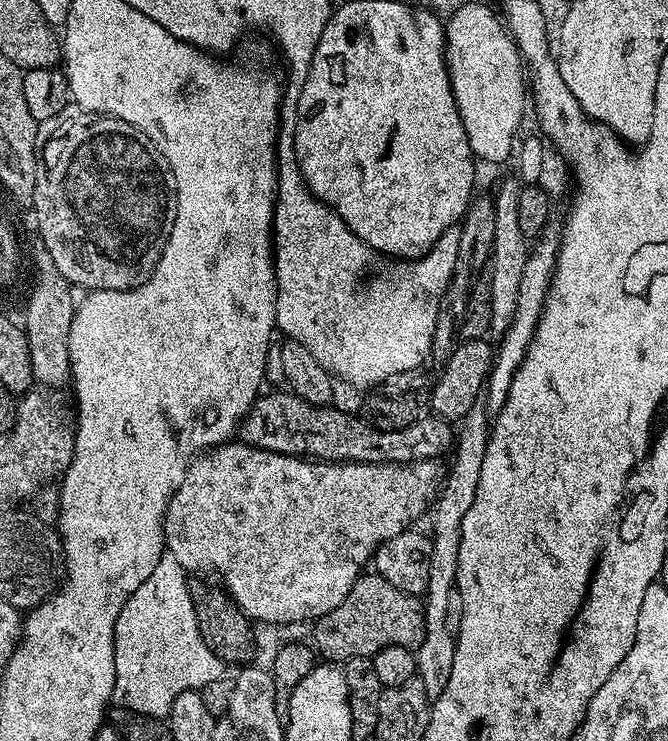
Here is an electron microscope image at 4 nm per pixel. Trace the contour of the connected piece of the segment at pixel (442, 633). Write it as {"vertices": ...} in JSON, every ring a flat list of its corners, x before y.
{"vertices":[[479,396,475,399,467,414,460,421,456,430,452,468,445,477,441,492,437,497,432,520,432,554,428,562,427,590,422,597,424,606,424,637,415,649,416,671,418,678,424,684,429,697,434,698,442,694,446,682,450,678,450,666,454,666,454,650,456,649,455,635,450,631,447,622,447,602,449,594,453,592,457,574,458,546,461,545,462,518,474,502,477,494,478,480,481,478,482,461,486,454,486,446,490,434,490,413,487,397]]}

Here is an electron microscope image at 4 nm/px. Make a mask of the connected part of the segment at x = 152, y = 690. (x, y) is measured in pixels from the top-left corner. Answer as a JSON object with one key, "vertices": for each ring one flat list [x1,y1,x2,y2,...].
{"vertices":[[165,551,164,557,154,566,154,574,134,590,134,594,122,606,118,622,114,626,114,690,112,700,129,712,157,718,167,717,170,706,178,694,195,688,206,687,210,682,225,675,225,665,206,646,198,630,198,618,194,614,194,602,190,598,189,577,184,567,174,558,174,554]]}

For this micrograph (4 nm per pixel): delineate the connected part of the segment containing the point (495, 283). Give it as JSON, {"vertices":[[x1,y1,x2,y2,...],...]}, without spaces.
{"vertices":[[517,180,504,181,498,192,494,194,495,224,494,246,492,247,493,279,492,279,492,314,490,318,490,334,499,338,504,336,513,321,514,311,518,306,519,287,522,284,526,258,530,251,528,238,522,234,518,223,518,198,521,183]]}

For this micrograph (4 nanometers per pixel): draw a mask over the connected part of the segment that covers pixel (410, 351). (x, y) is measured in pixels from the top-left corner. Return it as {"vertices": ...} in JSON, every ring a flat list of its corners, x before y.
{"vertices":[[281,135,278,140,278,171,276,174,276,214,272,217,272,231,274,233,274,259,276,262,276,326,283,335,290,340,302,342,310,350,310,354,314,354,314,358,318,358,318,362,322,362,322,366,326,371,331,372,333,377,345,380,348,384,353,384,356,388,372,388,383,385,386,378,390,378,394,374,402,374,406,370,414,370,423,365,423,360,429,359,432,350,432,339,434,338,434,326,438,318,438,310,440,309,440,297,444,295,448,288,448,283,452,277,454,270,454,262,458,258,458,238,460,237,459,227,446,230,446,234,442,234,442,238,438,238,438,242,428,251,427,256,421,256,415,262,404,262,399,266,400,269,387,280,384,276,376,276,373,280,368,280,363,284,360,281,360,275,368,268,368,259,374,256,374,253,367,244,363,244,346,226,346,222,342,222,339,214,322,201,309,190,308,183,305,182,304,176,300,173,300,165,296,163,296,149,294,140,291,135]]}

